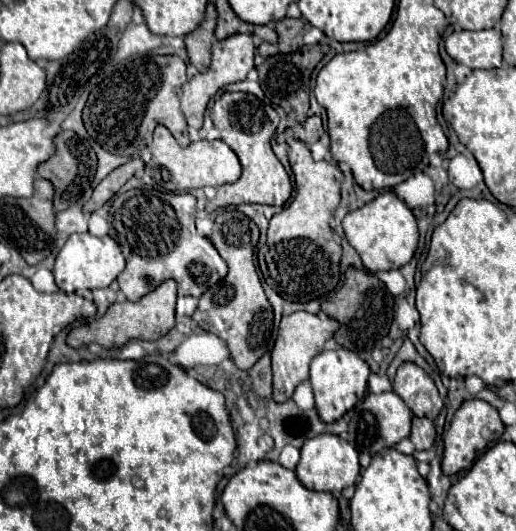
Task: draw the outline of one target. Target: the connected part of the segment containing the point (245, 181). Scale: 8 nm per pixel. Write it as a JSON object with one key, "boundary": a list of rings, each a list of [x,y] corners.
{"boundary":[[[223,93],[211,109],[211,119],[213,125],[219,129],[221,139],[237,153],[243,165],[243,175],[231,185],[221,185],[217,189],[217,195],[207,201],[205,209],[211,213],[217,207],[241,203],[265,203],[283,207],[285,201],[291,197],[293,185],[285,167],[271,149],[271,137],[279,125],[277,111],[271,105],[267,107],[267,103],[251,93]]]}

